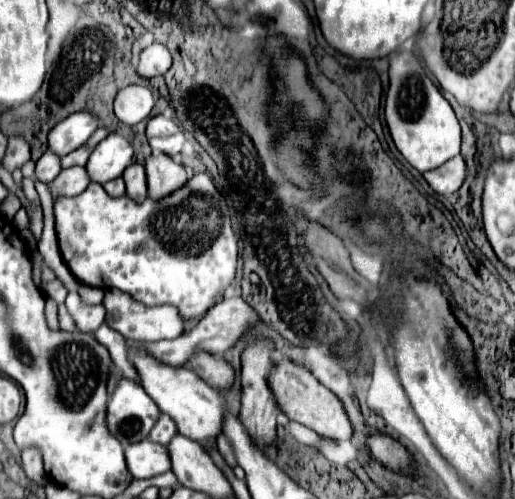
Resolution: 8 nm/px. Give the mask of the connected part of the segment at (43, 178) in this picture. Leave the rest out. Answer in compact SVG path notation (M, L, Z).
M46 152L42 154L42 158L36 162L36 170L34 170L34 180L38 182L52 182L58 174L60 174L62 166L60 166L60 158L52 152Z

